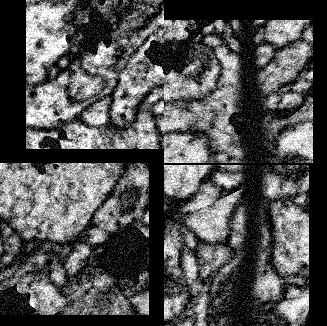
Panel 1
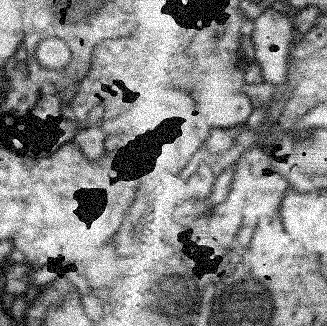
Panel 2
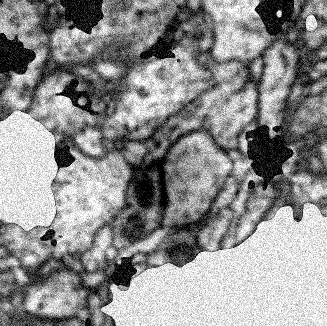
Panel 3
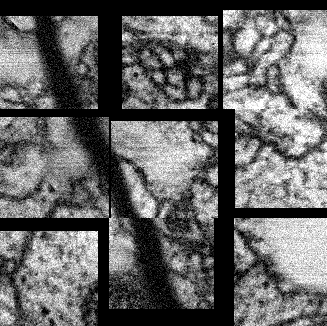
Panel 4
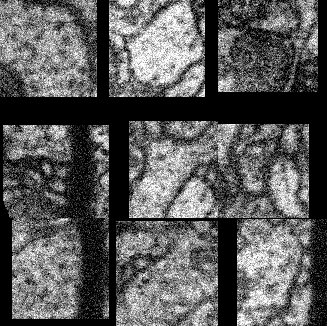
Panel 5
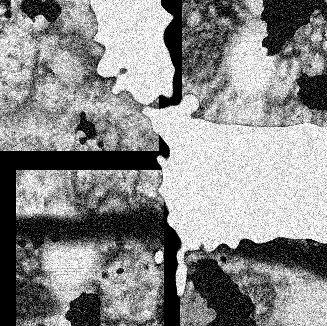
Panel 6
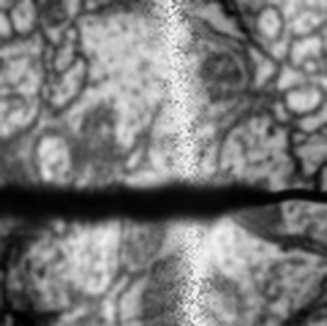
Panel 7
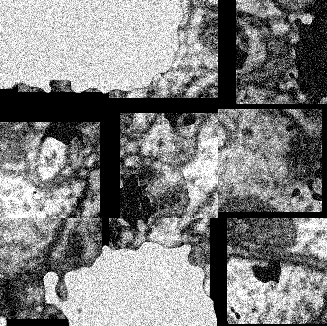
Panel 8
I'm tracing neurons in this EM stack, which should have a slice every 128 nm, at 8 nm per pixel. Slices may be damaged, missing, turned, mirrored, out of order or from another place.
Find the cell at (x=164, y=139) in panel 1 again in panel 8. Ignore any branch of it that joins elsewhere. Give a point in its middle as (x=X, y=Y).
(x=217, y=147)

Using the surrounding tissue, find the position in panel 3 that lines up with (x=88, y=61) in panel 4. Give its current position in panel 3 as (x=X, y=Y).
(x=196, y=3)

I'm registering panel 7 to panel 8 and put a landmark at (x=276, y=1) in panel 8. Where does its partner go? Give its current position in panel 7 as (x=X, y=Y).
(x=267, y=39)

